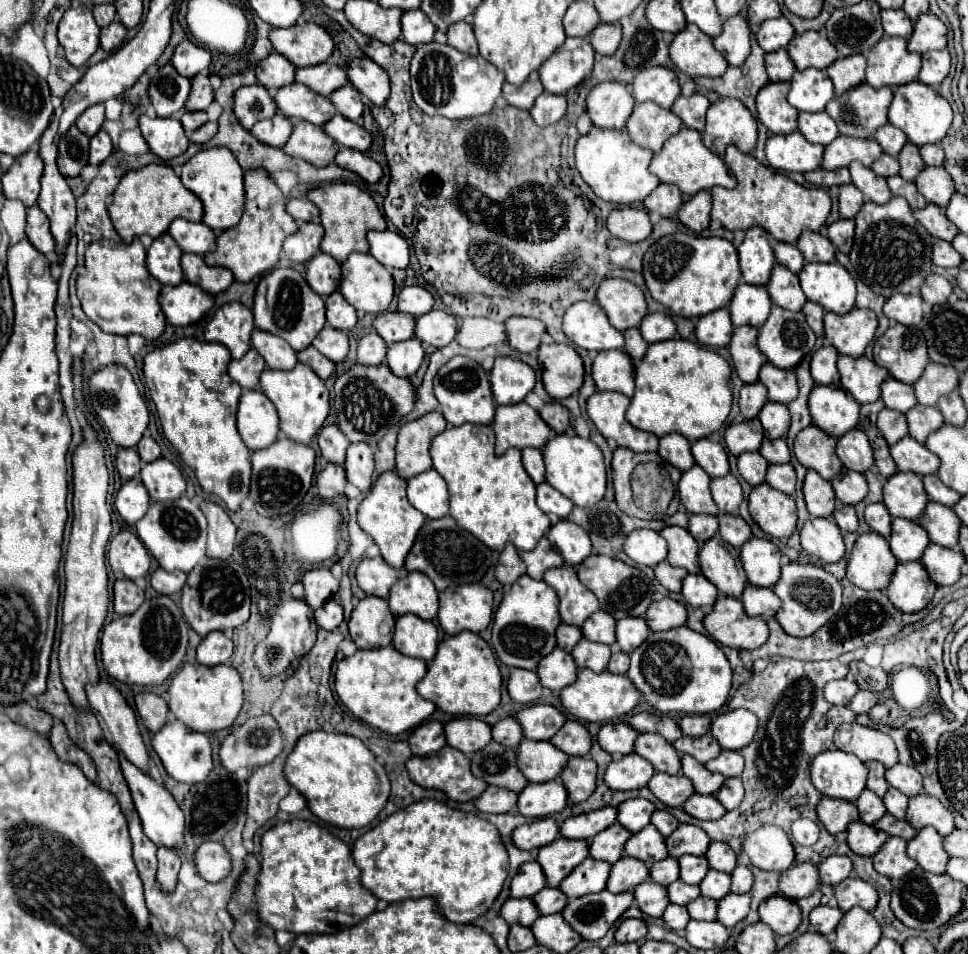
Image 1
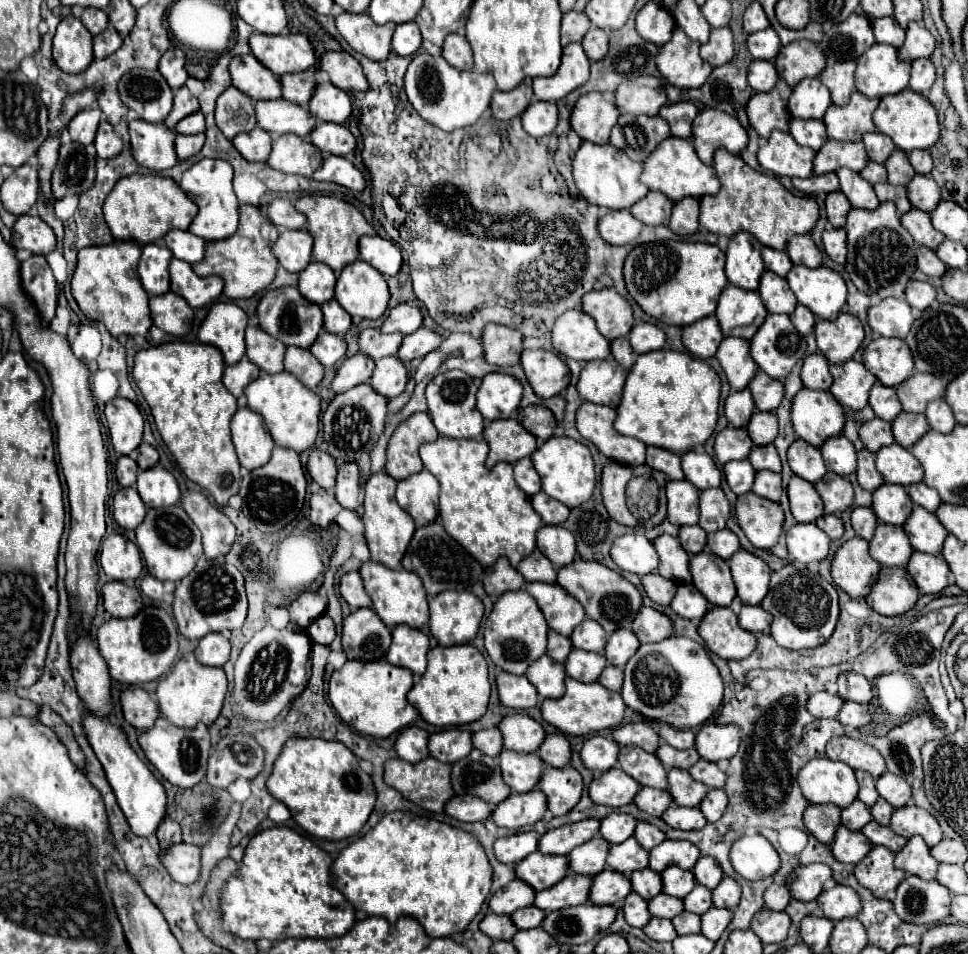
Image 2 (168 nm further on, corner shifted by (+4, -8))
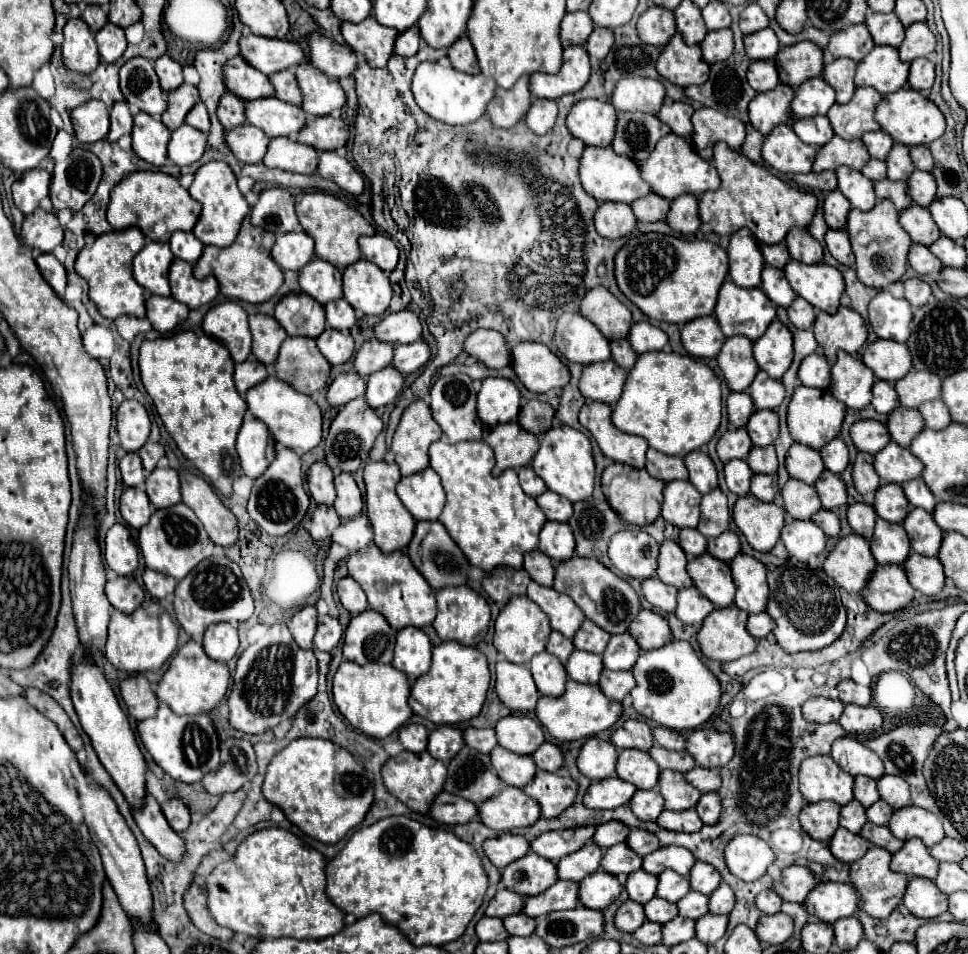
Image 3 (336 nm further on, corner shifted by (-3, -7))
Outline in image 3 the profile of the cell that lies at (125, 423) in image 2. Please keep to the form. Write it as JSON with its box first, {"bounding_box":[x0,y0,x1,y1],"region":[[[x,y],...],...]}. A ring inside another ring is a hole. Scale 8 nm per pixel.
{"bounding_box":[117,400,151,452],"region":[[[125,400],[117,408],[117,432],[125,452],[137,452],[149,438],[151,422],[147,410],[137,400]]]}

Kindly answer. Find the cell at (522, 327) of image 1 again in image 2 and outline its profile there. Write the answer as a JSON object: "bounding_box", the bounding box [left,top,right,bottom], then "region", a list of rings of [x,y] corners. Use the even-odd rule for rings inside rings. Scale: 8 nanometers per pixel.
{"bounding_box":[482,323,522,365],"region":[[[488,323],[482,329],[484,359],[490,365],[516,365],[522,353],[522,335],[516,329]]]}

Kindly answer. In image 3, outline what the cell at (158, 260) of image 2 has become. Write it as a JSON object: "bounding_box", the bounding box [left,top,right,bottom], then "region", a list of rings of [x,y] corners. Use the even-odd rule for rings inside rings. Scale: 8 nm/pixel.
{"bounding_box":[133,242,173,296],"region":[[[147,242],[145,248],[133,260],[135,280],[157,296],[169,296],[169,266],[173,262],[173,252],[165,242]]]}

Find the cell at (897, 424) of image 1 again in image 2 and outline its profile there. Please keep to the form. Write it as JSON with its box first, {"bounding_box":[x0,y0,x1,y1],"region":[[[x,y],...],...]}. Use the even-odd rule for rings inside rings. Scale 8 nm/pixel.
{"bounding_box":[858,419,894,453],"region":[[[872,419],[862,423],[862,427],[858,429],[858,437],[864,443],[864,447],[872,453],[876,453],[880,447],[884,445],[892,445],[894,437],[892,437],[892,429],[890,423],[882,421],[882,419]]]}

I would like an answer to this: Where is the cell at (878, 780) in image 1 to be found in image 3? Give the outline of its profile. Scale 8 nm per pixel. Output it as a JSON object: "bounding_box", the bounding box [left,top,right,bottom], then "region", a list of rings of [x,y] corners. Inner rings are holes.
{"bounding_box":[853,776,881,808],"region":[[[855,776],[853,792],[855,792],[855,800],[859,800],[865,808],[873,806],[881,798],[877,794],[877,782],[871,778],[865,778],[865,776]]]}

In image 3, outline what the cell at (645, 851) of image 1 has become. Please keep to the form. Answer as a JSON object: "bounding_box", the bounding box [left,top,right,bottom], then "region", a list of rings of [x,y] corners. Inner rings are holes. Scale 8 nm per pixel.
{"bounding_box":[601,844,643,874],"region":[[[617,844],[617,846],[611,846],[605,850],[605,856],[601,860],[601,868],[609,874],[631,874],[635,870],[641,870],[641,862],[643,858],[639,854],[633,854],[633,850],[629,850],[629,846],[623,844]]]}

